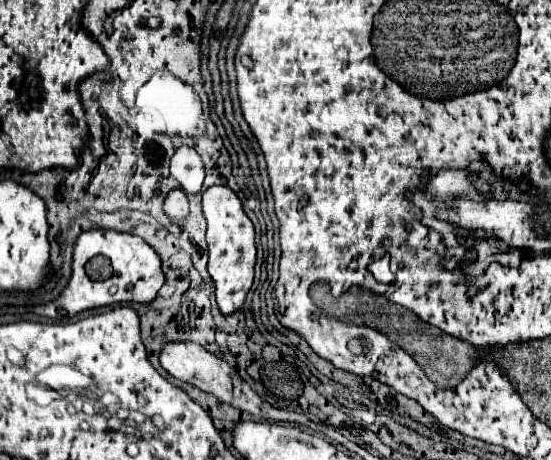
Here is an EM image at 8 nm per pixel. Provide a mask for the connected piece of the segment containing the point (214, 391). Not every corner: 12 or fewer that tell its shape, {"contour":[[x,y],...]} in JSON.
{"contour":[[166,342],[160,366],[254,416],[262,398],[200,344]]}

